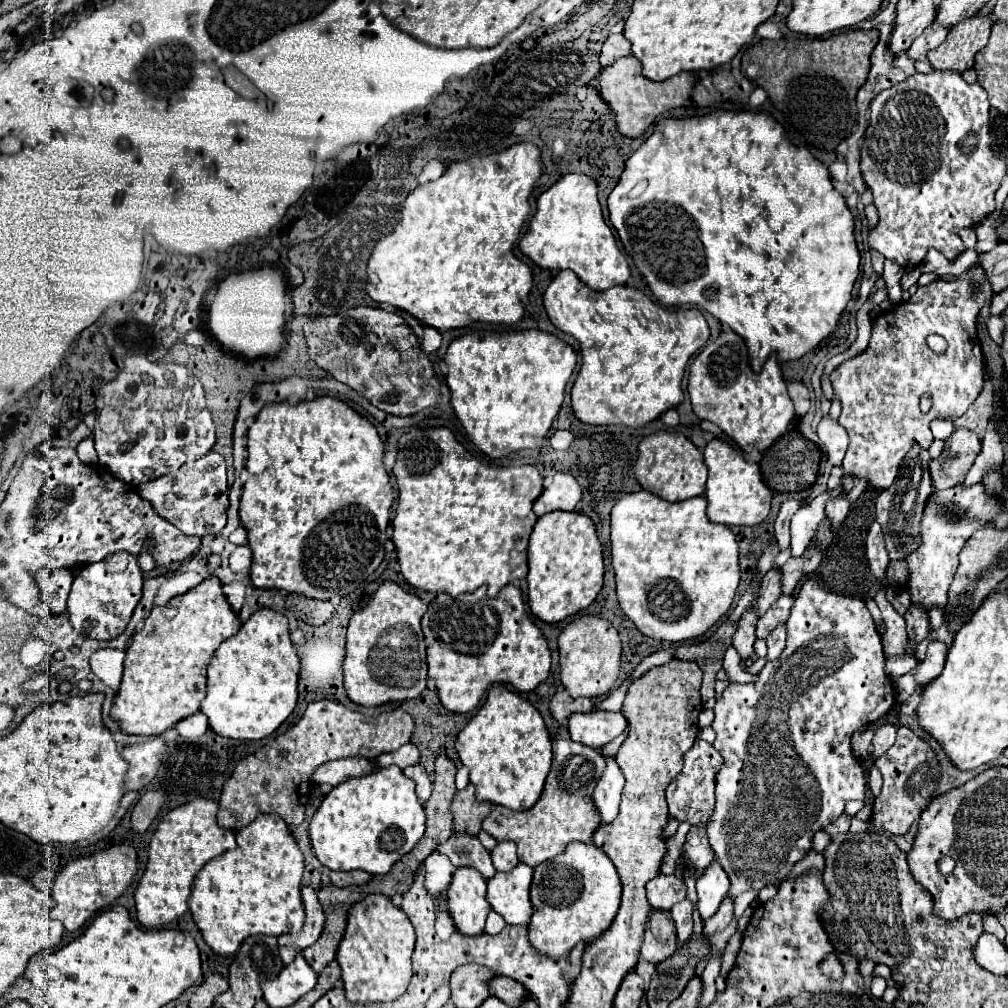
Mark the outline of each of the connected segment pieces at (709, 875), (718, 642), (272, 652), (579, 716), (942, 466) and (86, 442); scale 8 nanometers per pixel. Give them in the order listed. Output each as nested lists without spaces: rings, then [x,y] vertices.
[[[715,861],[701,879],[697,879],[697,911],[703,921],[715,915],[717,907],[721,905],[723,897],[729,891],[729,879],[727,873],[721,869],[721,865]]]
[[[738,621],[733,623],[723,623],[717,633],[699,645],[675,645],[673,657],[675,659],[687,659],[699,663],[703,671],[703,693],[701,693],[702,705],[704,709],[713,709],[715,706],[715,673],[721,669],[725,649],[731,645],[732,636],[738,627]]]
[[[257,609],[241,629],[223,641],[213,653],[207,667],[207,695],[201,701],[201,713],[207,715],[209,727],[229,739],[251,739],[259,741],[269,737],[295,709],[297,703],[297,681],[299,681],[299,657],[289,639],[287,619],[273,609]]]
[[[593,711],[593,713],[573,713],[569,717],[569,735],[573,741],[589,745],[589,747],[603,747],[621,735],[627,727],[623,713],[611,711]]]
[[[957,427],[955,433],[945,439],[943,453],[937,459],[931,459],[929,473],[933,481],[933,491],[943,491],[955,485],[961,485],[973,461],[981,453],[981,439],[977,433]]]
[[[87,437],[87,439],[83,439],[83,441],[79,443],[77,453],[79,453],[79,457],[81,457],[81,459],[85,459],[85,463],[91,463],[91,465],[95,465],[95,463],[97,463],[97,453],[95,453],[93,439],[91,439],[91,437]]]

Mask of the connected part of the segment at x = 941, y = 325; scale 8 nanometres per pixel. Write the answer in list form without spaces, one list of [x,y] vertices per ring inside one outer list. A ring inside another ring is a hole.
[[[975,267],[971,273],[963,273],[955,281],[937,279],[925,287],[919,287],[917,293],[911,295],[911,299],[907,303],[901,303],[899,307],[891,309],[891,323],[883,315],[875,319],[869,347],[861,355],[845,361],[831,373],[831,383],[833,383],[835,395],[839,395],[839,401],[843,405],[839,423],[849,433],[849,449],[843,459],[843,469],[845,469],[843,479],[847,479],[847,475],[855,475],[855,479],[869,481],[875,487],[883,487],[883,489],[891,487],[897,477],[897,469],[899,469],[901,461],[909,453],[913,444],[916,443],[922,448],[928,449],[933,443],[933,435],[929,431],[929,421],[933,421],[937,417],[951,417],[955,421],[979,397],[979,393],[983,389],[985,361],[983,361],[983,353],[981,353],[981,347],[977,341],[975,321],[977,321],[981,307],[989,299],[993,299],[993,291],[991,291],[991,283],[987,281],[987,275],[983,273],[981,267]],[[973,281],[981,283],[979,293],[975,293],[971,289]],[[929,333],[937,333],[947,339],[947,343],[949,343],[947,353],[935,355],[927,347],[925,337]],[[925,393],[929,393],[933,397],[933,407],[927,415],[923,415],[919,411],[919,397]]]

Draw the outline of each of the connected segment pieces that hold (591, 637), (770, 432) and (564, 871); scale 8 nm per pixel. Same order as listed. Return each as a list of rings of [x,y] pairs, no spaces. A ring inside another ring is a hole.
[[[583,615],[571,621],[559,635],[559,667],[561,667],[561,683],[569,691],[571,697],[601,697],[607,695],[619,675],[621,663],[621,641],[617,629],[593,615]]]
[[[723,329],[721,335],[695,357],[689,369],[687,391],[693,413],[699,419],[715,423],[741,449],[765,451],[795,419],[793,401],[787,395],[787,385],[783,381],[777,357],[771,355],[765,361],[763,371],[753,373],[749,367],[745,341],[731,329]]]
[[[569,843],[563,855],[535,867],[531,903],[535,913],[529,923],[529,941],[539,953],[557,961],[569,955],[579,941],[593,941],[611,925],[621,903],[621,881],[615,865],[599,847]]]

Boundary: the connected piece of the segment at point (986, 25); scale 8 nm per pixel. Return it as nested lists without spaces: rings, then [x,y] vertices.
[[[973,15],[955,27],[951,27],[949,37],[943,45],[929,51],[929,63],[939,71],[967,71],[975,63],[975,53],[985,47],[993,21],[987,15]]]

